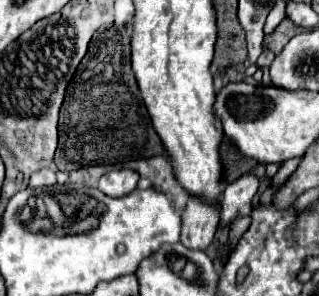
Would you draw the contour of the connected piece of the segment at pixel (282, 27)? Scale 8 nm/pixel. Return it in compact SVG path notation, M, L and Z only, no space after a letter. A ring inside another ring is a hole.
M284 18L284 20L276 26L274 34L268 36L268 38L264 38L264 44L266 44L274 54L278 54L278 52L288 44L288 40L290 40L292 36L296 36L298 32L300 32L300 28L298 28L296 24L292 24L288 18Z

